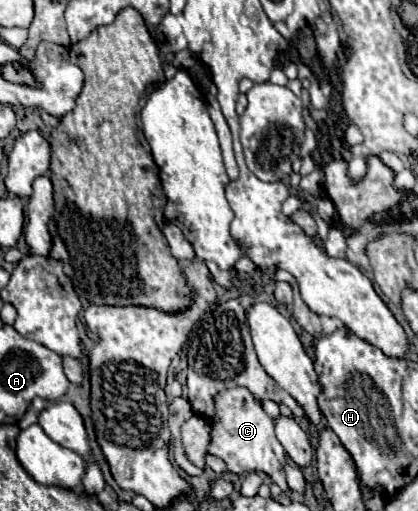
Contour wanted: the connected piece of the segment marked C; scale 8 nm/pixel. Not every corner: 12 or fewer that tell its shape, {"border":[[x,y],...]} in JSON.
{"border":[[247,392],[213,396],[209,452],[233,474],[265,472],[281,490],[285,450]]}

